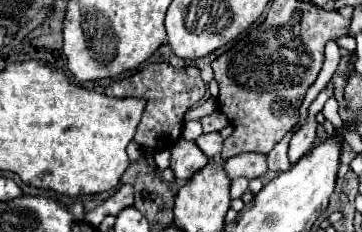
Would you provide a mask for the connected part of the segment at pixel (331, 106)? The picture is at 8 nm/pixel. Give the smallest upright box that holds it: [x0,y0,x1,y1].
[323,97,344,129]

